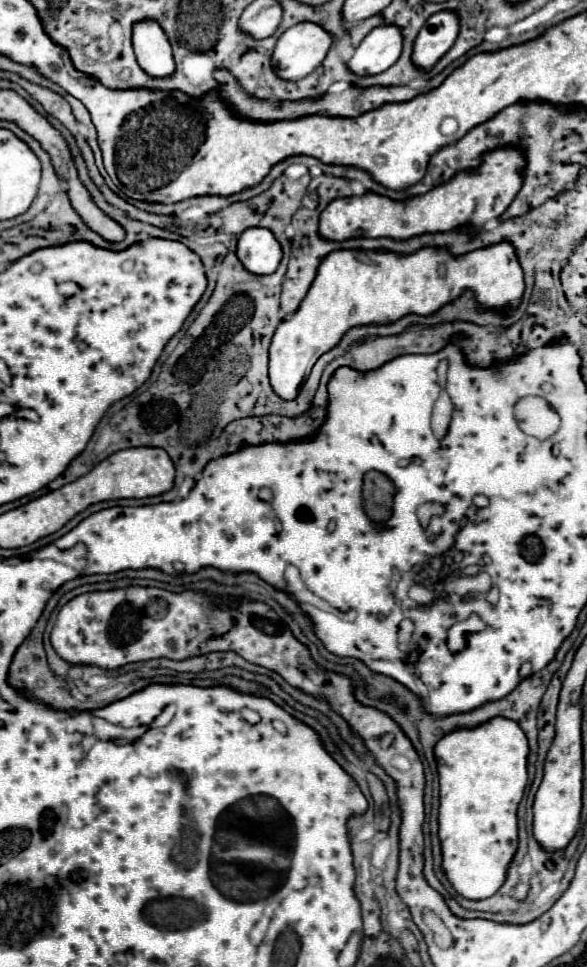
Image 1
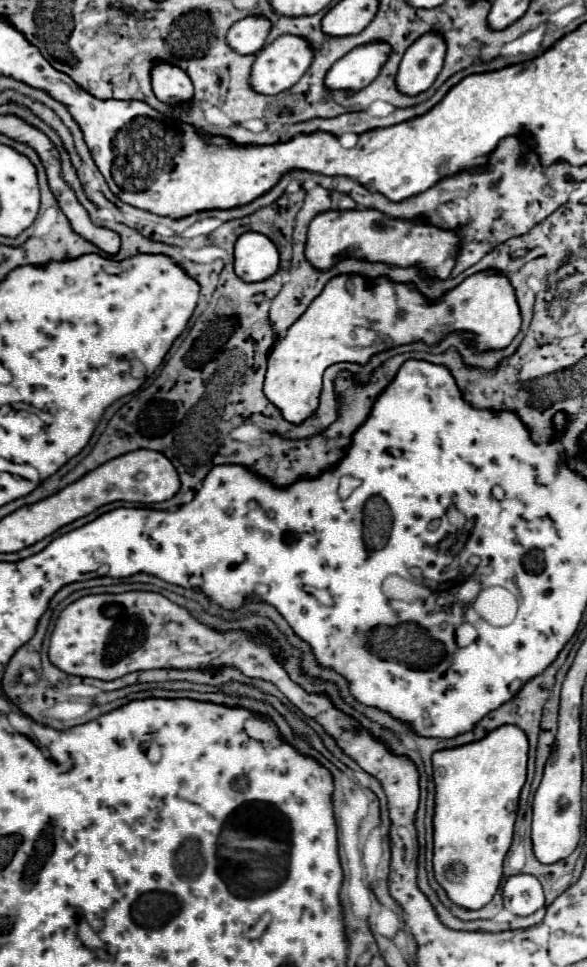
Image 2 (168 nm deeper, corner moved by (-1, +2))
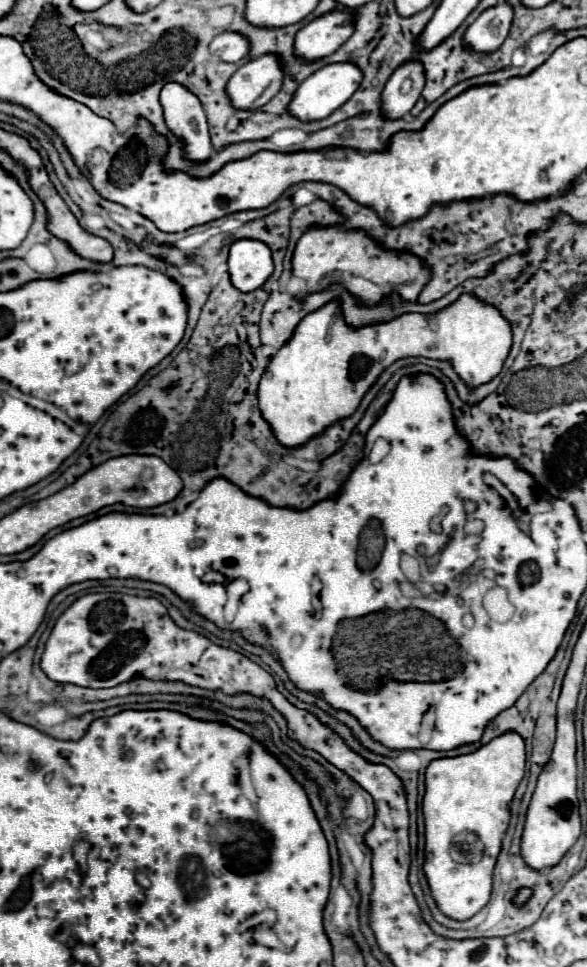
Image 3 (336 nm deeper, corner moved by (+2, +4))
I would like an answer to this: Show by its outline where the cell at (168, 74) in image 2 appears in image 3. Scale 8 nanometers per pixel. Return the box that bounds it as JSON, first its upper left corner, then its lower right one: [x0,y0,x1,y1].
[160,83,214,165]

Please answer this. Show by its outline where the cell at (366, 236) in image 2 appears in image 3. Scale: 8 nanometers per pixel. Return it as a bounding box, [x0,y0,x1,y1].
[292,227,430,307]

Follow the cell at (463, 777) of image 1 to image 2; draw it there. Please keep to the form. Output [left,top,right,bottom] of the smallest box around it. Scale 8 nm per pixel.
[433,727,529,909]

